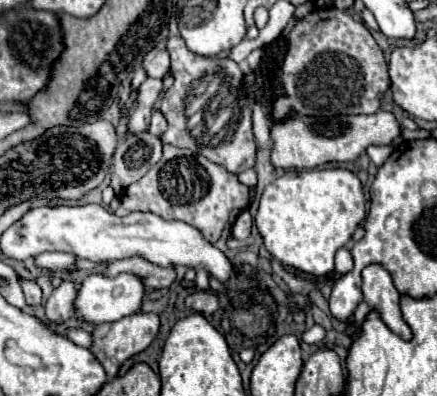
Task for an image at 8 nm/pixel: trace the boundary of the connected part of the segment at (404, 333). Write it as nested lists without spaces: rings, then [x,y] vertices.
[[[370,263],[362,269],[362,293],[364,301],[380,311],[382,321],[400,337],[410,339],[410,327],[402,321],[398,299],[400,293],[394,287],[390,273],[380,263]]]

